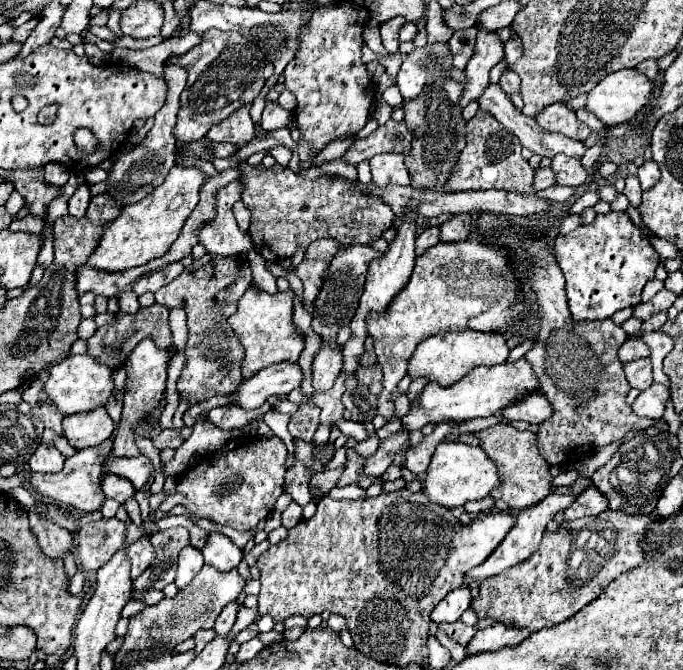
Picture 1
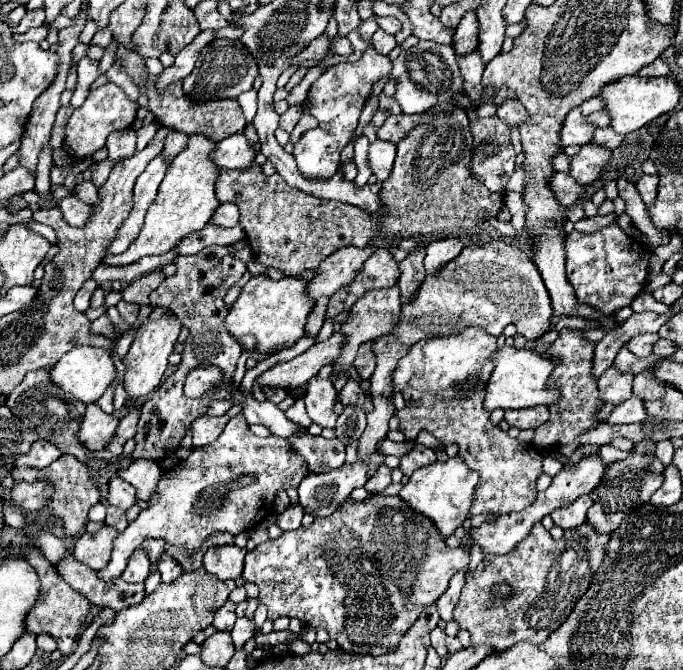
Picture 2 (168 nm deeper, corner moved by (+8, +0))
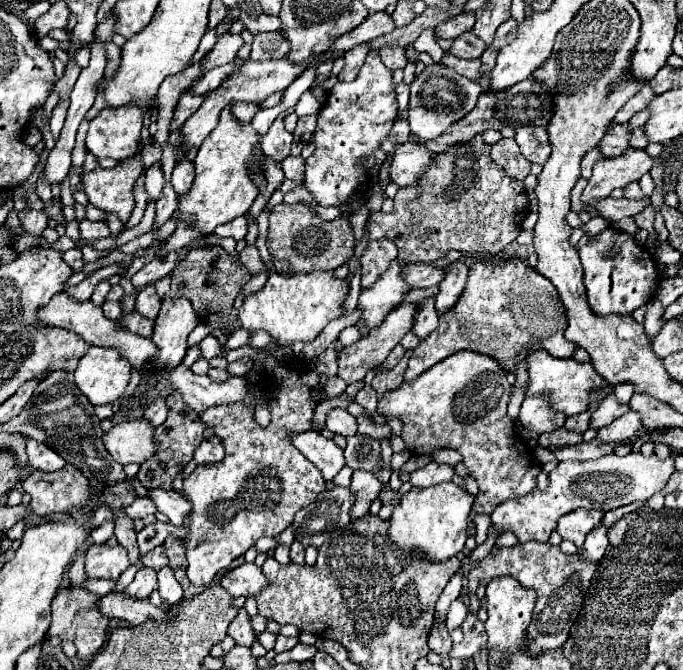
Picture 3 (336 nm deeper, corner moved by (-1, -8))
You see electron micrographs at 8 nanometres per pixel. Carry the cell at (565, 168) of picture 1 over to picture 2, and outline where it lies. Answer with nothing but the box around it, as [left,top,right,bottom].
[571,144,611,184]

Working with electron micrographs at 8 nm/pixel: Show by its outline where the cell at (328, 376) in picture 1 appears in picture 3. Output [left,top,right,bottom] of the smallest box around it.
[326,408,356,436]

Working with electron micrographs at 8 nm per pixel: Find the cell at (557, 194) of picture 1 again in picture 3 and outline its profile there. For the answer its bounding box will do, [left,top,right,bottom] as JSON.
[490,138,530,180]

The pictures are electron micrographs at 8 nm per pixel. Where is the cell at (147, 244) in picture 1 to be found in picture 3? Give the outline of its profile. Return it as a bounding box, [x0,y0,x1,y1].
[160,106,262,256]

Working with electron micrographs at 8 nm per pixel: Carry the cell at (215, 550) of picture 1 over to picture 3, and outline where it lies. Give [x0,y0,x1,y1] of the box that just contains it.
[220,562,268,598]

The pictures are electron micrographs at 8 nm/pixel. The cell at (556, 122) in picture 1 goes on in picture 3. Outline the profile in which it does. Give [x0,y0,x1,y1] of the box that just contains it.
[598,124,630,156]

